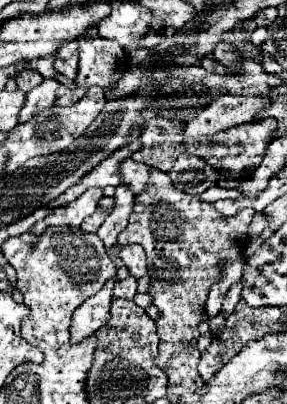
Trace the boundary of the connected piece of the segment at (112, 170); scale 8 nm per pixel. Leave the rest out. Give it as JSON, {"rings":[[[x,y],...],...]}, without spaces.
{"rings":[[[136,139],[134,143],[130,143],[130,145],[122,147],[122,149],[118,149],[116,153],[112,153],[112,157],[104,159],[92,173],[85,175],[80,183],[73,185],[70,189],[67,189],[60,195],[60,197],[57,197],[42,206],[56,208],[67,205],[74,201],[74,199],[80,197],[80,195],[90,189],[90,187],[100,187],[100,189],[104,189],[106,185],[114,185],[114,187],[120,185],[120,169],[118,169],[120,159],[130,157],[130,155],[132,155],[134,151],[138,151],[138,149],[140,149],[140,141],[138,141],[138,139]]]}

